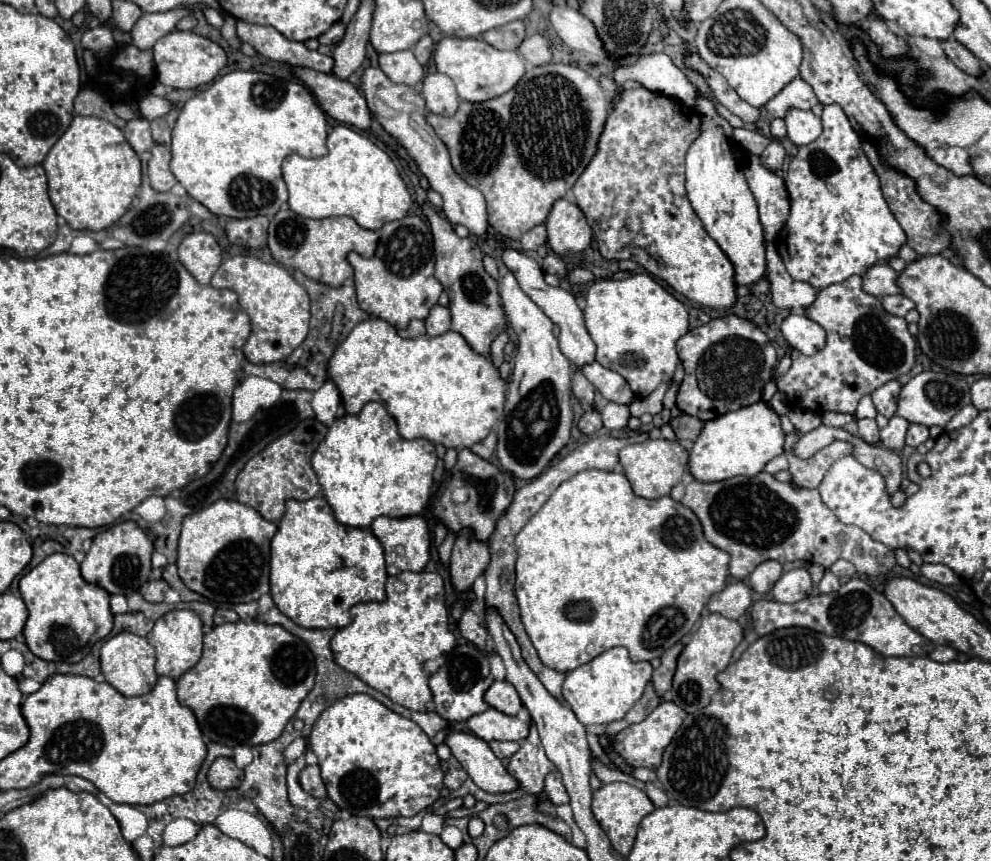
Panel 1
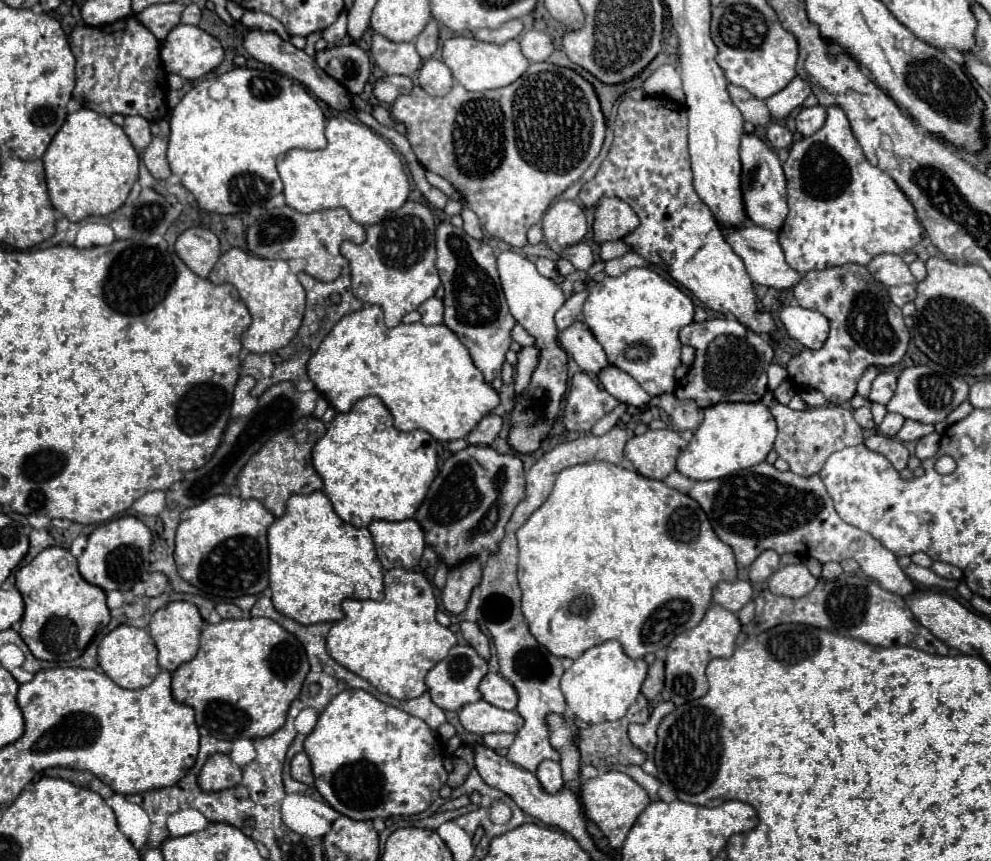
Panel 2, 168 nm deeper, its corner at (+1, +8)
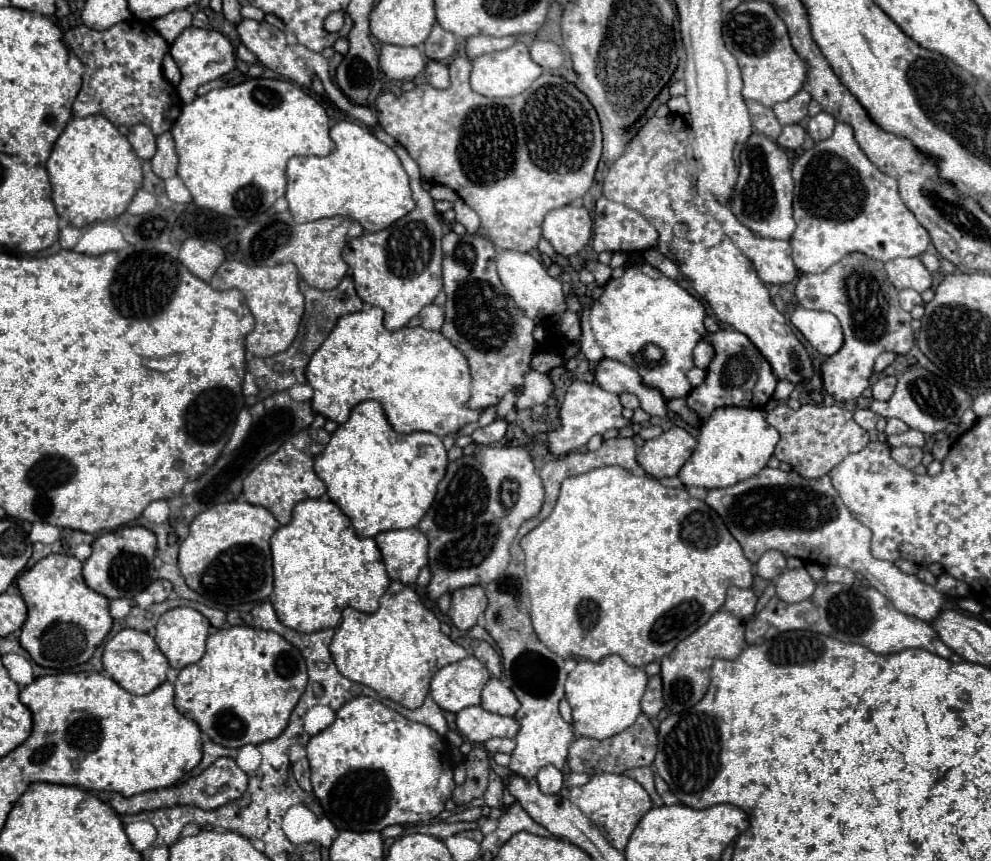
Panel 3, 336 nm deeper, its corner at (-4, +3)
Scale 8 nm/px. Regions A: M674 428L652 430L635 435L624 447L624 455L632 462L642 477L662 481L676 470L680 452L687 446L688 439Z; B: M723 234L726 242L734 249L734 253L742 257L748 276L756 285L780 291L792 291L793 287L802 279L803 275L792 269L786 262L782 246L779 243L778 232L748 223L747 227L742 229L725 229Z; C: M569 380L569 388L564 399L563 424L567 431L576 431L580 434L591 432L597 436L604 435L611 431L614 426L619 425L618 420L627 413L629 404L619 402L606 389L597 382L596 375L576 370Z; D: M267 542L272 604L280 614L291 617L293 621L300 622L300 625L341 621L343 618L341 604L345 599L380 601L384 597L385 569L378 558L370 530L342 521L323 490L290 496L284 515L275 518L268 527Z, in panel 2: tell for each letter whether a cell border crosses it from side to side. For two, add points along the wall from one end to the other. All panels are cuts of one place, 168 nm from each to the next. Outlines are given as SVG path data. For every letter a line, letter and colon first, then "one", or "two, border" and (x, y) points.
A: one
B: one
C: two, border (619, 402), (591, 427), (591, 431)
D: one

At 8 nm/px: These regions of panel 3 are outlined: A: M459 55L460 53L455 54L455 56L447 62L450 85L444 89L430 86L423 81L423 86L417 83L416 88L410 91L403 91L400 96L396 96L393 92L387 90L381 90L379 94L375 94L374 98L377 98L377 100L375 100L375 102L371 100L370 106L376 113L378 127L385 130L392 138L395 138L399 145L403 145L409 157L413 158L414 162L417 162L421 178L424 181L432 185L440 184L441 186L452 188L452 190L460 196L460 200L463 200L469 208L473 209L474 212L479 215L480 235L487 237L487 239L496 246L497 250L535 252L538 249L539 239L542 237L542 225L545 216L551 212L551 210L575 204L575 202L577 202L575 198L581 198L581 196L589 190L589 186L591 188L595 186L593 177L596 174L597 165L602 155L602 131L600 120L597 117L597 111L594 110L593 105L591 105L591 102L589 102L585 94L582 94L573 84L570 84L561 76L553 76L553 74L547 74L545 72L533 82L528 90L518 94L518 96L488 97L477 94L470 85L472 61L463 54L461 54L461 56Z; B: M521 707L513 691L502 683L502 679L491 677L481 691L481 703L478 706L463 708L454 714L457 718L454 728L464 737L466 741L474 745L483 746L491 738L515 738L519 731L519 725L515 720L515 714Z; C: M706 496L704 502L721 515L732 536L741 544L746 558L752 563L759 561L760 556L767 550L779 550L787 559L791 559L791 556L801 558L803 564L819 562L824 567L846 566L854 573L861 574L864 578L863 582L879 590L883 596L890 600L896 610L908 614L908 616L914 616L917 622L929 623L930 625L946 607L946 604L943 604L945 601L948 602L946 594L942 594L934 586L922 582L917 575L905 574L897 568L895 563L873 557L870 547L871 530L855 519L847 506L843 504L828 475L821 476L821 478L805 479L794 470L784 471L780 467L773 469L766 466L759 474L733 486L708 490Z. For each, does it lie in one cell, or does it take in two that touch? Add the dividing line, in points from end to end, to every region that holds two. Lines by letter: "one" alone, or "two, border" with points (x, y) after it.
A: one
B: two, border (479, 705), (488, 711), (513, 717)
C: one

